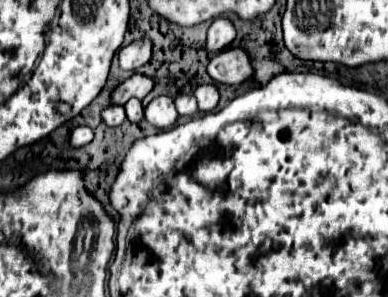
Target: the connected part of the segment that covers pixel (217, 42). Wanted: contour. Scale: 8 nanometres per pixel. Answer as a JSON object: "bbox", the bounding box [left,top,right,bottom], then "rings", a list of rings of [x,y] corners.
{"bbox":[206,19,236,55],"rings":[[[216,19],[208,27],[208,37],[206,37],[206,51],[216,55],[224,51],[236,37],[236,31],[228,19]]]}

